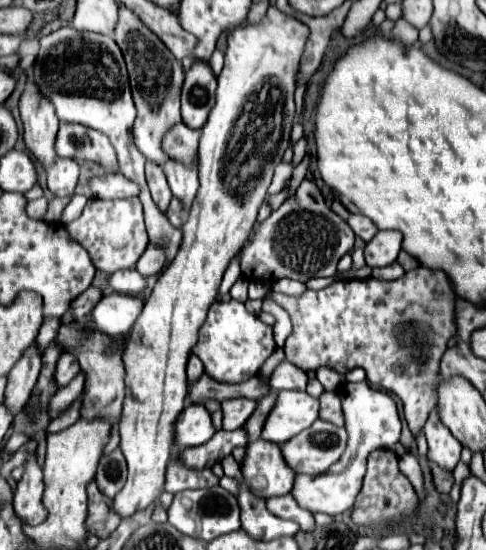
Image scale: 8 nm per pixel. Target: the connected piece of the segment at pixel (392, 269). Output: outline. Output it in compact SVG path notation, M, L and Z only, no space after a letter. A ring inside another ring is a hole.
M392 263L392 265L388 265L388 267L376 267L376 269L372 269L372 277L376 277L376 279L398 279L398 277L402 277L404 275L404 269L402 267L398 267L398 263Z

